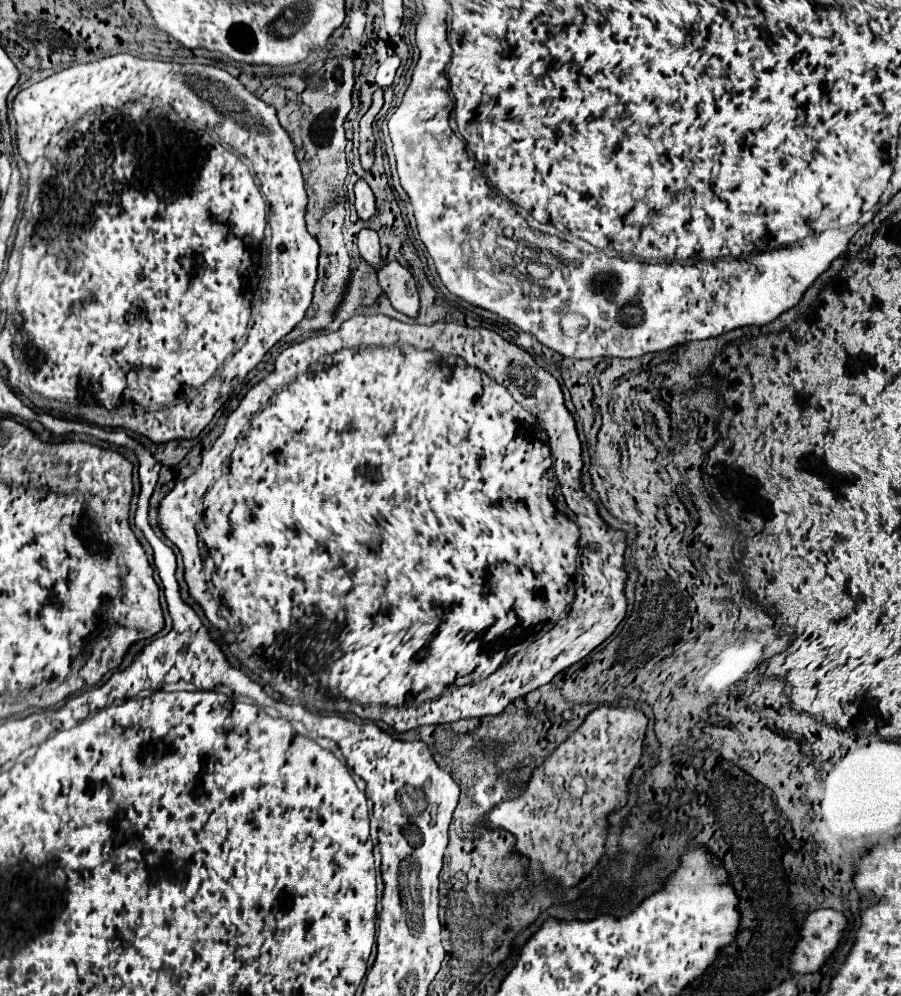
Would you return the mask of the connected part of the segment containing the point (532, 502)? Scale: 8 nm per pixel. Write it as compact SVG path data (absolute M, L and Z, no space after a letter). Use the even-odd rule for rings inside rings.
M385 314L353 316L347 322L343 322L339 330L335 330L331 334L311 336L307 340L289 346L280 353L275 361L275 372L269 374L267 378L263 378L257 386L253 386L243 396L239 408L227 418L223 434L217 438L217 442L211 446L211 450L207 450L203 454L203 462L201 462L199 470L193 476L189 476L187 480L177 482L175 488L161 500L157 528L171 544L177 546L177 550L183 556L185 582L189 586L189 596L203 608L203 612L211 624L213 624L211 616L217 614L219 618L223 618L227 622L229 632L235 634L235 642L231 646L235 646L233 650L245 668L249 668L253 674L263 678L273 690L285 694L285 696L289 696L291 692L299 692L301 704L315 706L317 710L331 710L331 712L333 710L335 712L351 710L353 714L359 716L359 708L383 708L383 722L389 724L393 730L403 732L403 730L411 730L411 728L419 728L423 724L445 724L445 722L455 722L459 718L483 718L483 716L495 716L495 714L503 712L503 708L509 702L513 702L515 698L525 696L531 690L547 684L557 672L561 672L561 670L573 666L575 662L579 662L581 658L585 658L593 648L597 648L601 642L605 642L613 634L617 624L625 618L625 608L627 608L627 602L623 596L625 534L619 530L613 532L605 522L601 522L597 518L597 516L599 517L598 503L583 490L581 466L583 466L581 442L575 420L564 404L564 396L559 382L549 372L545 372L541 366L537 366L533 356L527 354L525 350L521 350L519 346L505 342L505 338L501 338L497 332L493 332L489 328L481 328L481 326L469 328L469 326L461 326L455 322L431 324L431 326L405 324L405 322L389 318ZM539 428L543 428L543 432L547 432L549 440L551 440L551 450L549 450L547 440L539 440ZM584 517L587 517L587 528L583 526L583 530L581 530L579 524L584 525L584 523L583 521L579 522L577 518Z

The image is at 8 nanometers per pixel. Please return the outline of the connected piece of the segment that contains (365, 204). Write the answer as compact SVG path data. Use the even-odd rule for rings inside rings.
M361 178L355 184L355 208L361 220L369 220L375 212L375 196L373 190L369 188L369 184Z

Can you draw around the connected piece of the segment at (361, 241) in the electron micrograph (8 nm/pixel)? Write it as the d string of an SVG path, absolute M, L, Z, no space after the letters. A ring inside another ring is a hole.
M363 228L357 236L357 246L359 246L359 252L361 256L379 270L379 262L381 262L381 256L379 256L379 234L371 228Z

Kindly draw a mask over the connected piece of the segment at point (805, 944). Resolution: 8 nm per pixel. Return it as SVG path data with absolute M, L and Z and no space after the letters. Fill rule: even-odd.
M831 908L809 912L801 928L801 942L791 958L791 970L803 970L801 974L817 972L839 946L847 924L847 916Z

